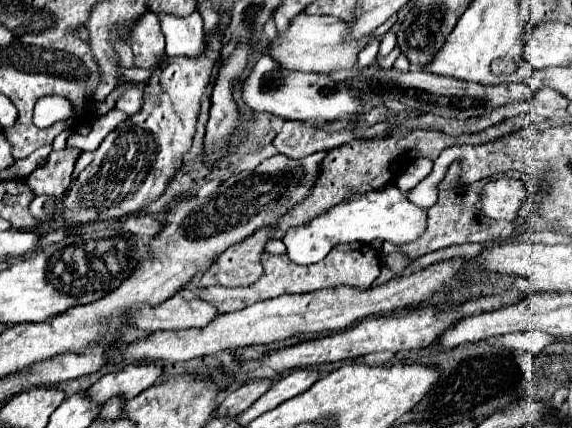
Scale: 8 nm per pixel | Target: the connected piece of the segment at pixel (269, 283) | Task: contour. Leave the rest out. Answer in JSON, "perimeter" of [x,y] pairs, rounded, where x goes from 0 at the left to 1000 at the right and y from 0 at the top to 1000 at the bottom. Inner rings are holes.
{"perimeter":[[[626,565],[584,575],[577,584],[577,593],[563,612],[552,612],[552,617],[542,617],[542,621],[521,621],[500,593],[483,598],[483,593],[462,589],[458,593],[458,621],[462,621],[458,645],[437,668],[413,668],[413,673],[364,668],[364,673],[346,673],[339,664],[339,654],[336,654],[336,659],[322,664],[318,678],[339,682],[346,696],[374,710],[374,720],[381,720],[385,734],[395,734],[395,729],[423,724],[430,715],[441,715],[448,706],[469,701],[469,696],[493,692],[493,687],[535,687],[535,682],[552,682],[552,678],[563,678],[563,673],[584,673],[584,668],[598,668],[598,664],[626,673],[626,678],[643,678],[650,668],[650,659],[661,650],[664,626],[668,626],[661,589],[647,570],[640,570],[640,584],[636,584],[636,570],[626,570]]]}

